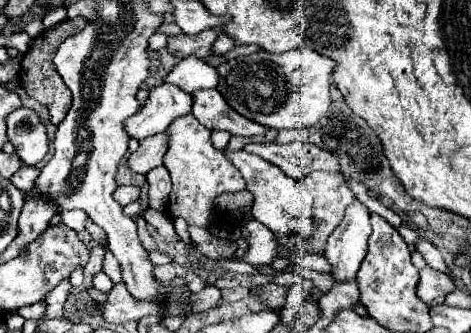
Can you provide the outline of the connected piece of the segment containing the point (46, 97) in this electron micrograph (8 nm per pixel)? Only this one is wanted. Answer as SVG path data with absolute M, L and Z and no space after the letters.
M68 18L68 20L60 22L58 26L54 26L54 28L50 28L50 30L44 30L42 34L38 34L38 36L32 40L30 50L24 54L24 58L22 58L22 62L20 62L20 66L22 66L22 68L20 68L20 80L22 80L22 86L24 86L26 94L28 94L32 100L36 100L36 102L48 106L50 124L54 124L54 126L58 126L58 124L64 120L64 116L68 114L68 110L70 110L70 90L68 90L68 86L62 82L60 74L56 72L56 66L54 66L52 58L54 58L58 46L60 46L68 36L72 36L72 34L84 30L86 24L88 24L86 18Z

